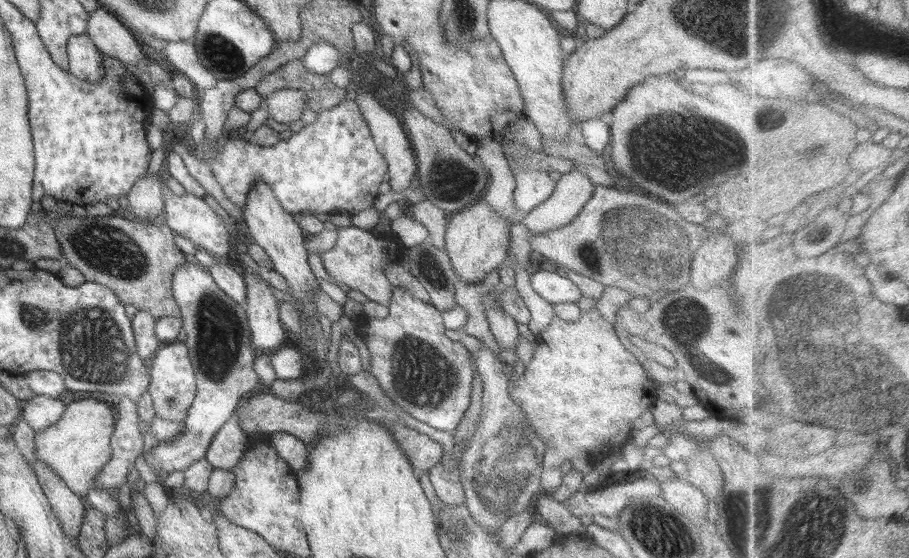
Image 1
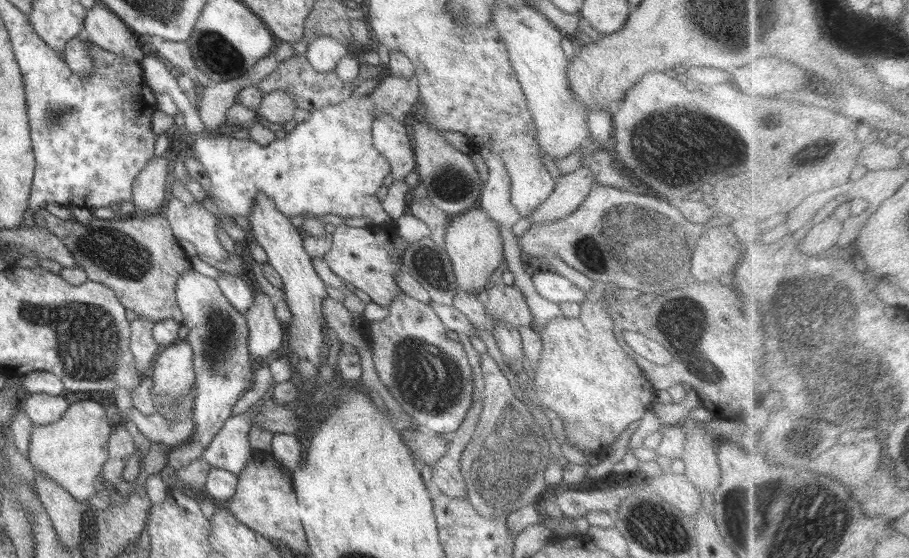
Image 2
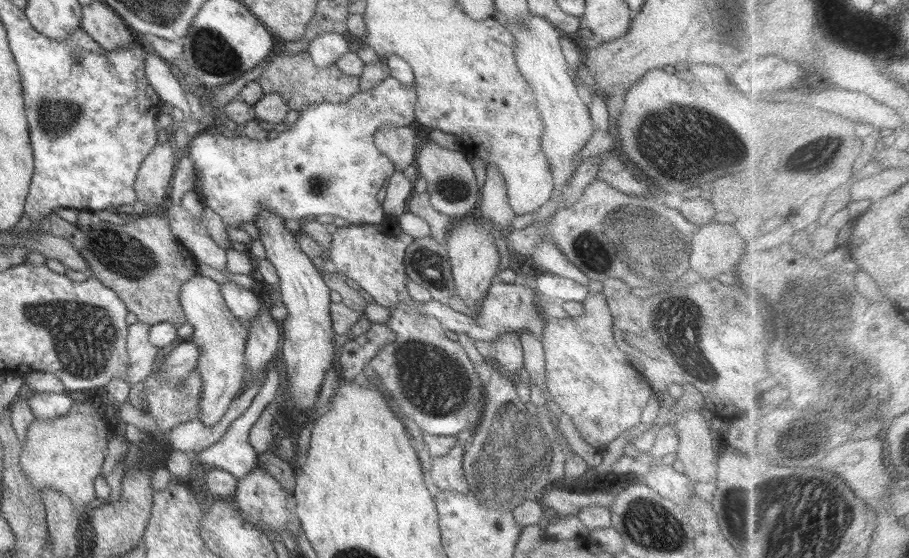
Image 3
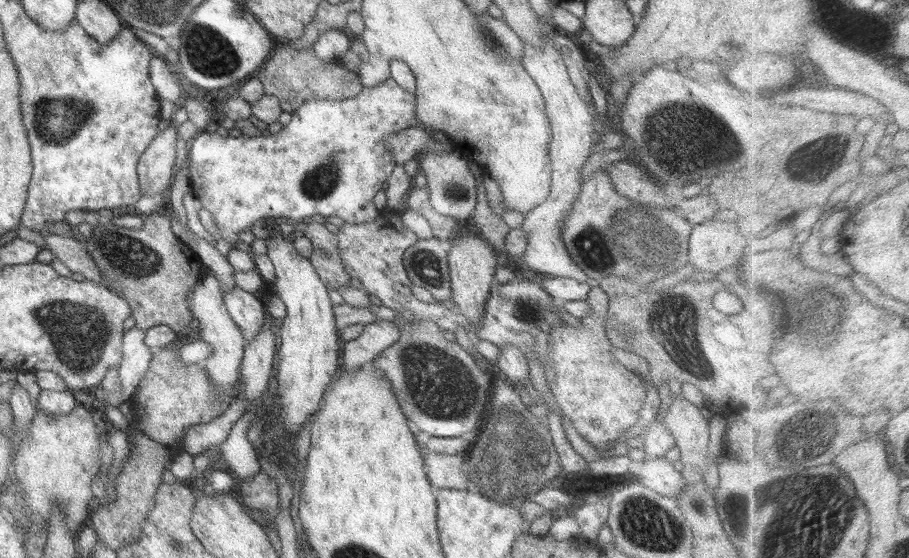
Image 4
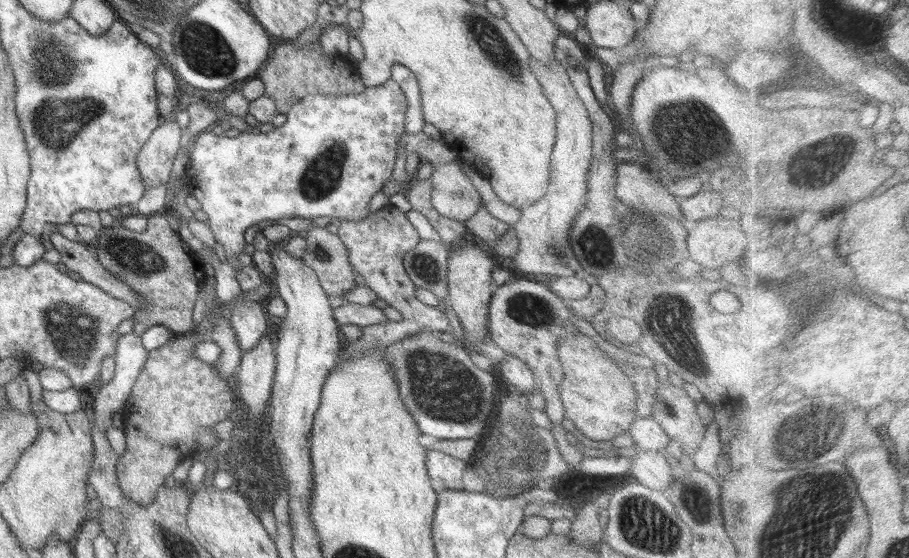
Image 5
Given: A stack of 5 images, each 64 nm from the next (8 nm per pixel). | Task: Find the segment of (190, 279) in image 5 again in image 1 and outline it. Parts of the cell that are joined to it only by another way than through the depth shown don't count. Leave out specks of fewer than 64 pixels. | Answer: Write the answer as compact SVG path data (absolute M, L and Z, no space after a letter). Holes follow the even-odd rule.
M62 214L53 223L66 266L78 268L86 281L106 286L115 292L120 303L149 313L156 320L161 317L181 319L181 310L172 292L172 276L180 266L186 264L186 256L174 243L174 231L161 218L150 222L136 218L128 220L116 215L80 217L75 214Z

